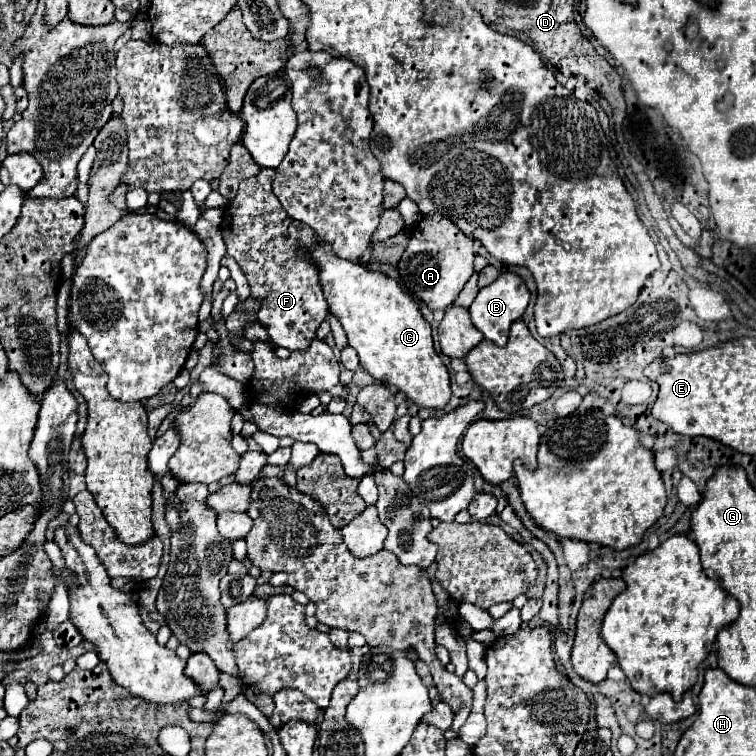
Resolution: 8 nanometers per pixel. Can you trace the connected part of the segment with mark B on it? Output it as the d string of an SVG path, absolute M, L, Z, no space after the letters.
M504 272L492 284L488 284L486 288L480 288L476 300L470 304L470 316L474 326L484 334L486 340L492 340L496 346L504 346L508 340L510 324L522 318L528 302L530 302L530 292L526 290L522 278L518 274Z

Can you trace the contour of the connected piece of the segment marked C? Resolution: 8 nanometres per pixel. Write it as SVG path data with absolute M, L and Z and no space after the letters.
M318 242L318 248L312 252L312 258L320 268L320 284L326 292L328 308L340 320L348 336L348 344L358 352L364 370L384 386L396 386L396 390L406 394L406 398L412 400L416 406L430 410L444 410L444 406L450 402L450 378L442 358L434 350L432 328L422 318L418 300L408 292L404 292L396 280L380 274L378 270L368 270L360 262L348 262L334 256L328 244Z

